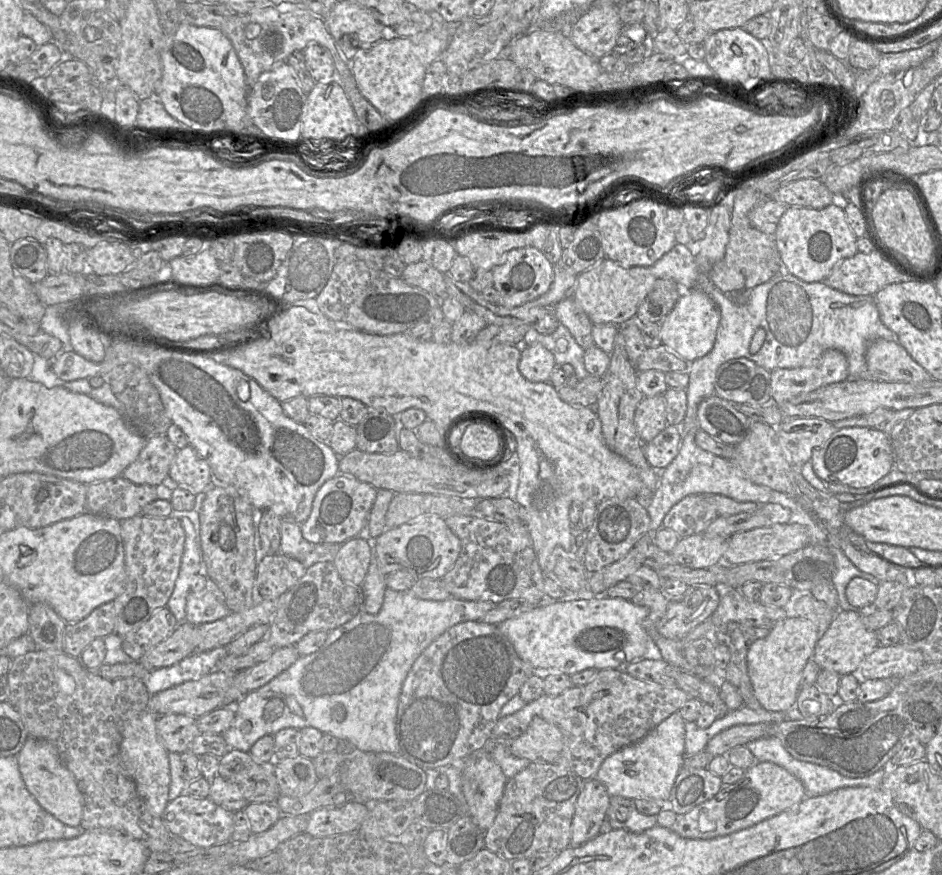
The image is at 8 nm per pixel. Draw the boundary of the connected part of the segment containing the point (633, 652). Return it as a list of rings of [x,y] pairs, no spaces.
[[[594,596],[570,600],[554,600],[543,597],[542,603],[520,615],[497,624],[500,632],[510,641],[517,655],[534,669],[561,671],[572,675],[585,669],[618,669],[639,659],[661,660],[662,656],[654,641],[644,629],[643,622],[649,614],[645,606],[633,604],[623,598]]]

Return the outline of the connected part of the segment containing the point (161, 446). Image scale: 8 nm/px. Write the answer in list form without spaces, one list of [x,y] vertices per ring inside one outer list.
[[[166,435],[146,437],[137,458],[121,475],[134,484],[156,487],[168,477],[177,451]]]

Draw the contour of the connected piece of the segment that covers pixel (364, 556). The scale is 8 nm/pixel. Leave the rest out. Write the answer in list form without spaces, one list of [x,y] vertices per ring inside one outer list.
[[[362,537],[349,539],[341,544],[333,564],[340,577],[356,586],[361,586],[371,562],[371,547]]]

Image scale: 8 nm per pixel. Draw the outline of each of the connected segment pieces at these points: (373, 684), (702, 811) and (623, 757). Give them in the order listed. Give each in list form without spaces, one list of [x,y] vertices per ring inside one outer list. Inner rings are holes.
[[[387,588],[384,601],[377,614],[361,609],[345,624],[329,631],[323,646],[316,652],[300,656],[288,669],[261,688],[251,691],[233,707],[235,718],[223,732],[230,749],[249,752],[253,744],[265,735],[275,735],[284,728],[314,727],[330,734],[362,752],[399,754],[396,735],[396,717],[399,696],[413,663],[436,638],[450,627],[465,621],[481,621],[496,604],[491,601],[473,601],[449,597],[442,601],[424,600],[410,591]]]
[[[756,762],[742,778],[721,787],[710,800],[694,807],[678,820],[673,829],[679,836],[689,839],[712,839],[749,828],[798,804],[806,797],[802,782],[772,762]]]
[[[678,711],[673,713],[641,740],[607,757],[595,778],[606,787],[610,797],[648,799],[667,805],[671,789],[686,757],[685,723]]]

